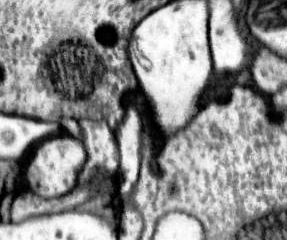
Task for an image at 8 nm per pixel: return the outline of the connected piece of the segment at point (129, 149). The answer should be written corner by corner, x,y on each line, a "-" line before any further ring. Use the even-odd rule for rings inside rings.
132,104
126,110
126,116
122,124
116,128
116,140
120,150
120,186
118,192
122,198
126,198
132,190
132,186
138,180
140,170
140,130
142,130
142,110
138,104

